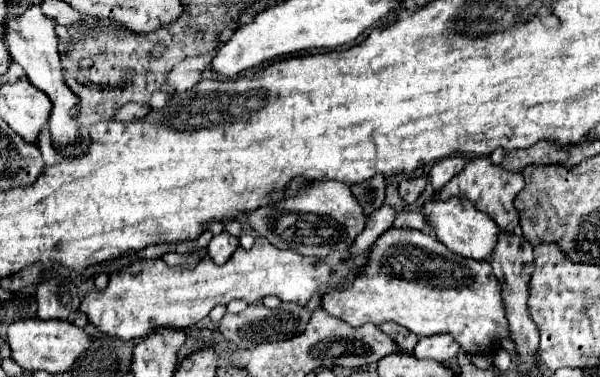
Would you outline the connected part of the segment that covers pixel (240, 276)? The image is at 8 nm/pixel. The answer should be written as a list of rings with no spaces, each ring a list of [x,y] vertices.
[[[256,237],[250,251],[238,247],[224,265],[214,265],[208,255],[192,271],[168,267],[162,259],[140,259],[128,269],[110,275],[110,283],[104,293],[92,291],[88,297],[84,297],[80,311],[88,315],[96,329],[110,337],[140,339],[160,327],[186,329],[208,317],[216,305],[228,305],[234,299],[258,303],[268,295],[276,295],[282,301],[306,305],[322,283],[326,283],[330,289],[336,285],[350,285],[358,269],[366,263],[366,257],[368,253],[348,259],[346,251],[330,253],[330,257],[320,261],[302,257],[294,251],[276,249],[264,237]]]

